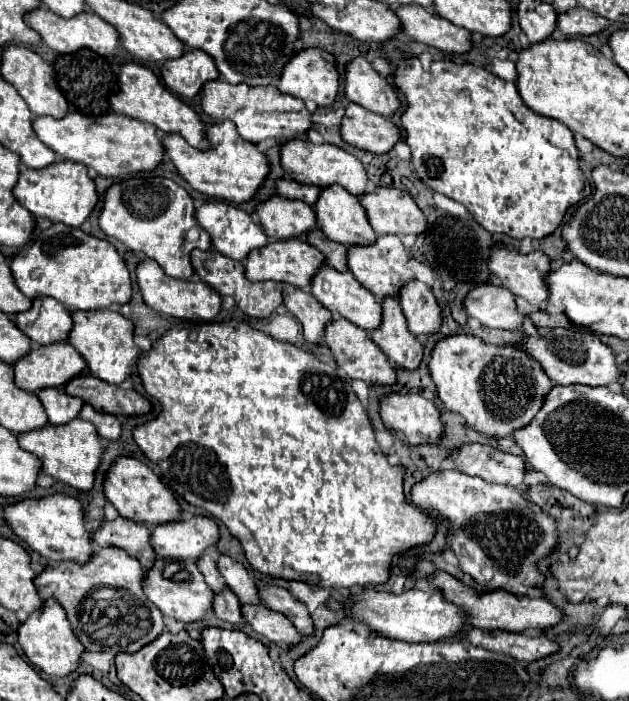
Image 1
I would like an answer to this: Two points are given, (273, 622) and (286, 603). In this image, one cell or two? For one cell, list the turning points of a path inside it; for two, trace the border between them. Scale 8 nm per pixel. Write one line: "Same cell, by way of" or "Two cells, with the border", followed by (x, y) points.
Two cells, with the border (263, 605), (289, 618), (290, 622), (292, 622), (296, 630), (303, 637)

